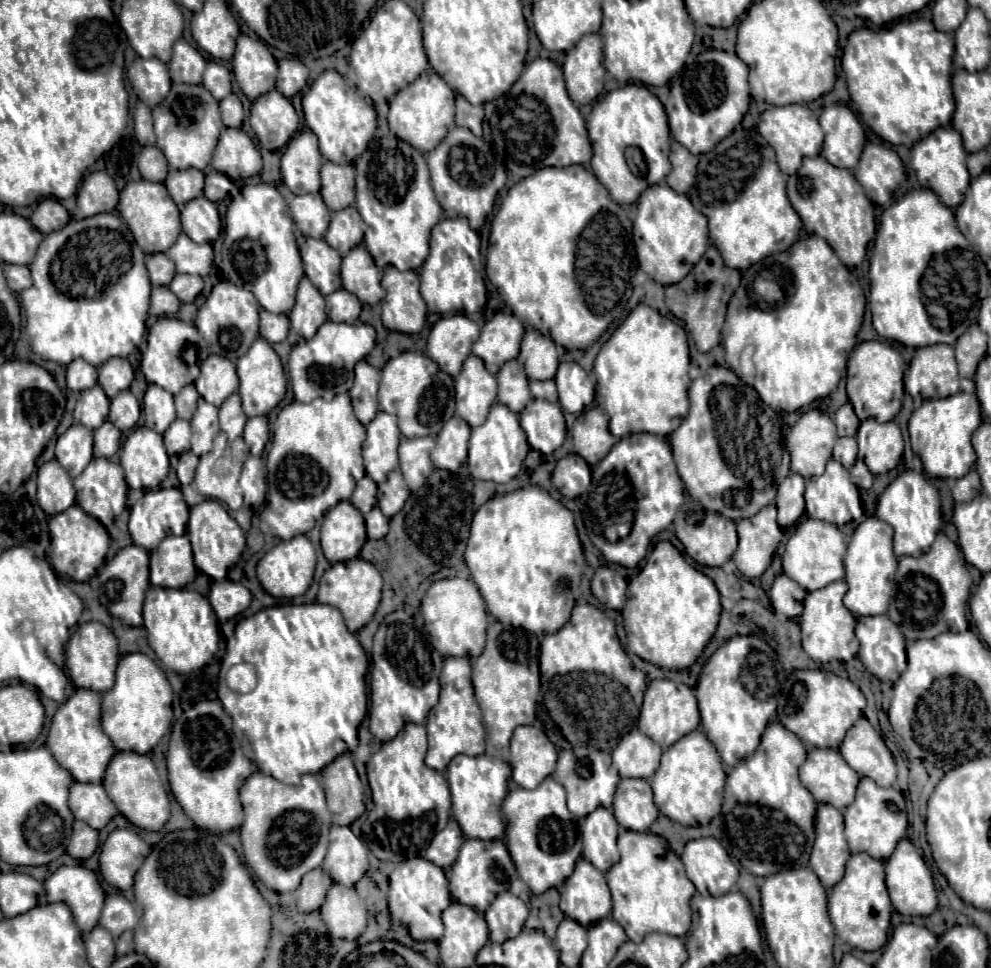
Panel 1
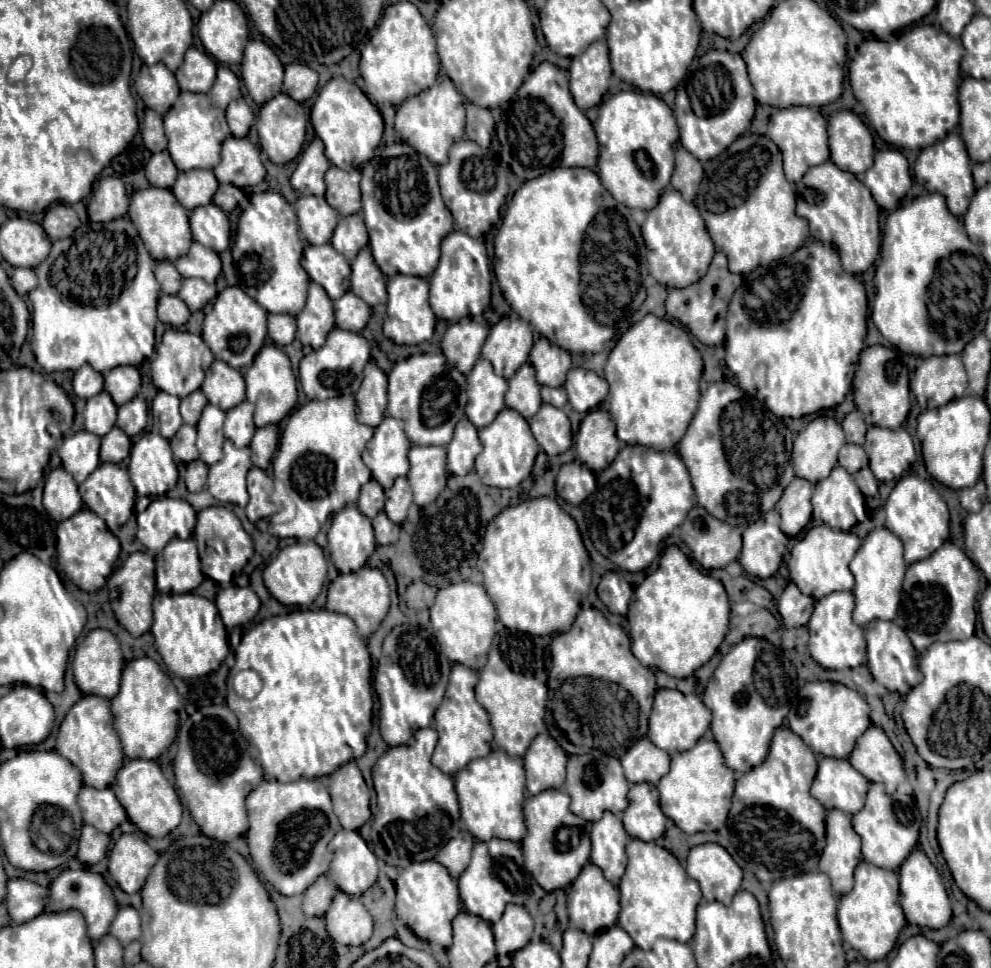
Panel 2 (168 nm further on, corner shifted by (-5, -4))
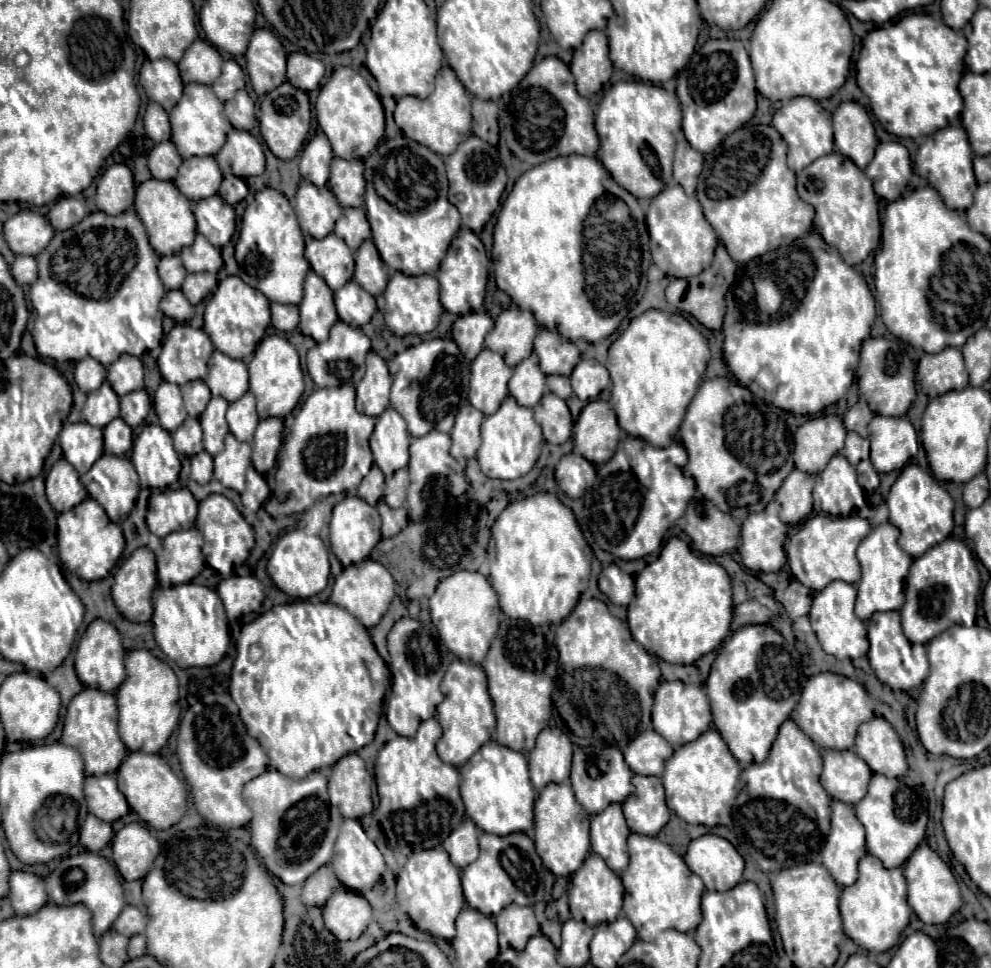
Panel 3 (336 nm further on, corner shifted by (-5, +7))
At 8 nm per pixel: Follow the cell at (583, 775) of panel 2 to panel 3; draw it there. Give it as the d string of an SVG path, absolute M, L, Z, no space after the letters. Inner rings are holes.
M575 747L573 753L573 769L571 769L571 787L575 799L587 809L589 815L601 813L611 803L623 803L635 787L631 785L631 769L623 761L623 753L617 747Z

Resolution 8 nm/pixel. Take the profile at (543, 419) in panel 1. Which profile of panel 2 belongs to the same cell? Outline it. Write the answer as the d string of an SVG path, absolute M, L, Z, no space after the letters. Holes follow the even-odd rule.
M541 404L539 412L529 420L529 428L539 446L549 456L563 454L573 444L569 418L561 408L555 408L551 404Z

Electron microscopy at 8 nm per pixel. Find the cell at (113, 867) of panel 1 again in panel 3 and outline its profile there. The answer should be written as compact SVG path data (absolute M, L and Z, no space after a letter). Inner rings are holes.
M129 823L113 837L113 861L125 881L137 881L147 875L161 843L141 825Z

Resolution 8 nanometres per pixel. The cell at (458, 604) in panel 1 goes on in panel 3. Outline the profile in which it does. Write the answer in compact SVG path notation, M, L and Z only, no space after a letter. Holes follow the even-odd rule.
M457 571L445 577L429 599L429 611L431 621L439 631L439 639L453 655L457 655L463 663L473 665L483 663L491 639L499 629L499 613L501 613L497 593L487 581L487 577L483 577L477 571Z

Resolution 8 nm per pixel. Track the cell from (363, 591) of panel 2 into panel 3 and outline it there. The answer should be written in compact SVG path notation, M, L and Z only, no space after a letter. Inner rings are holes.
M365 559L359 565L349 565L343 569L343 573L335 579L333 591L329 601L347 609L351 615L355 615L367 629L375 627L381 617L385 615L389 603L395 597L395 581L391 577L391 573L387 571L385 565L373 561L373 559Z

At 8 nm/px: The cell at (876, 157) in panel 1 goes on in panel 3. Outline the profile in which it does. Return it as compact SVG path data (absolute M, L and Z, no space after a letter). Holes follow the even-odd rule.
M895 141L879 143L875 159L867 165L865 173L873 181L873 189L879 197L895 201L913 173L909 151Z

